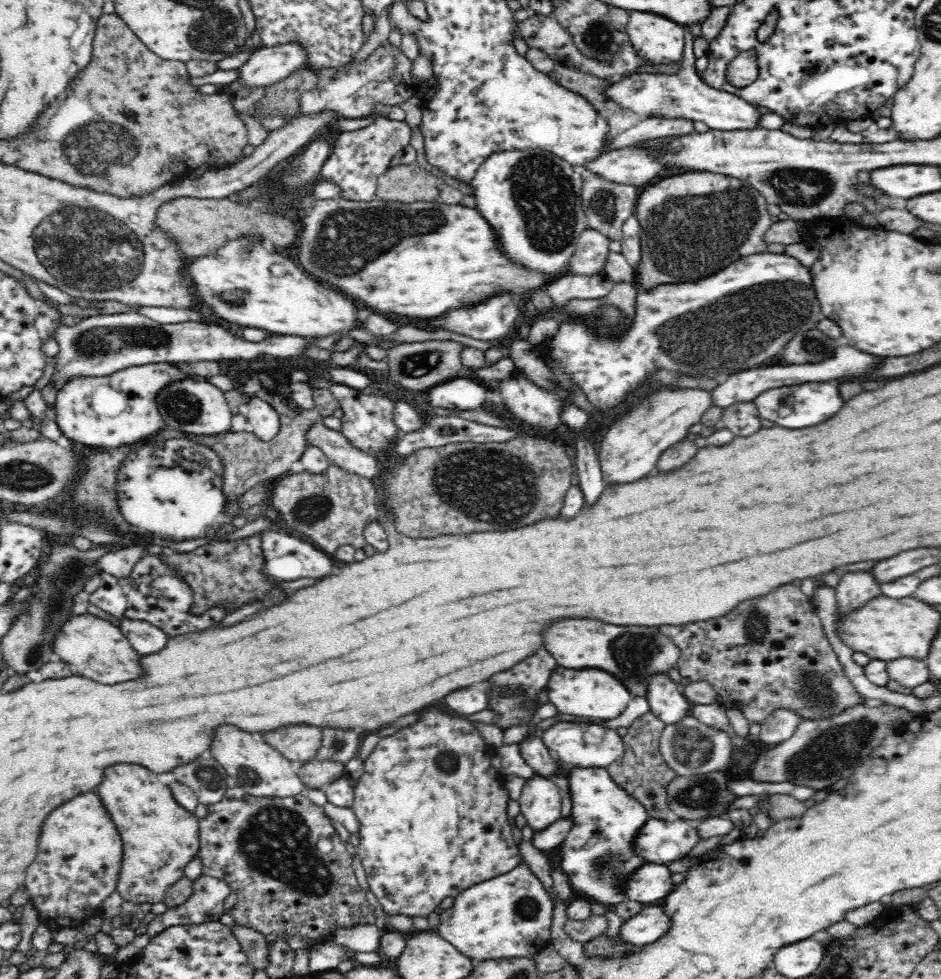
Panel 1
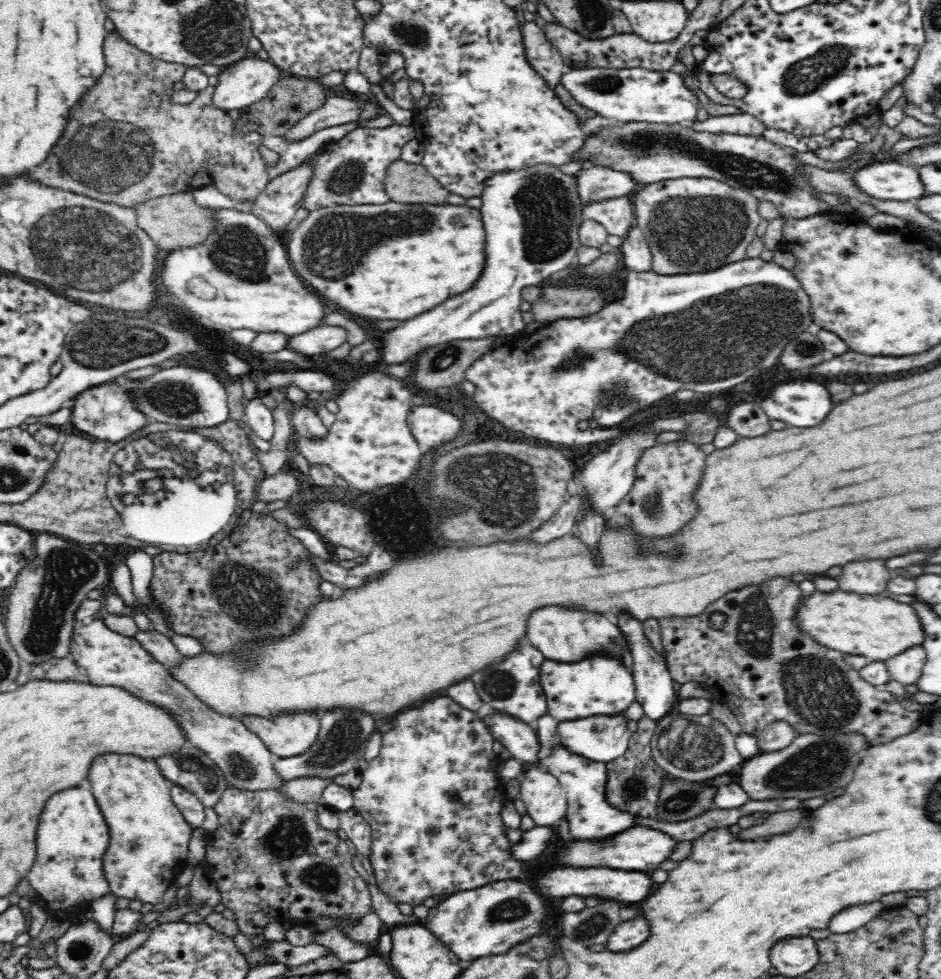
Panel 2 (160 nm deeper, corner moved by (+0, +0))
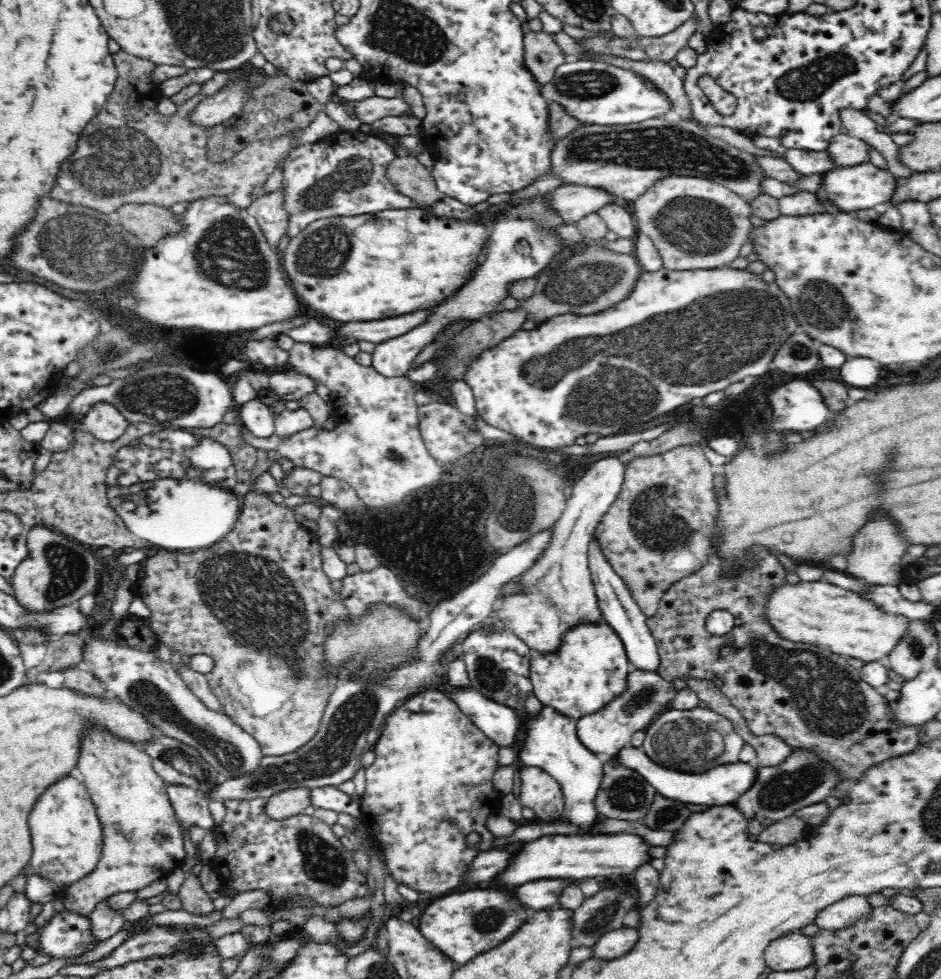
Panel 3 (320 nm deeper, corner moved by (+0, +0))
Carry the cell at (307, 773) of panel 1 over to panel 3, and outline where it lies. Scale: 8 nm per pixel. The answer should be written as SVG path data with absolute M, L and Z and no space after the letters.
M291 788L266 799L266 815L270 819L285 819L303 812L310 806L309 788Z

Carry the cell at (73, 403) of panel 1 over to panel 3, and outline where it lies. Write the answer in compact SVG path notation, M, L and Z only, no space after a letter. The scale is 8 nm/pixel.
M96 403L87 413L82 421L73 425L75 429L86 431L99 441L112 442L120 438L129 426L120 411L110 403Z

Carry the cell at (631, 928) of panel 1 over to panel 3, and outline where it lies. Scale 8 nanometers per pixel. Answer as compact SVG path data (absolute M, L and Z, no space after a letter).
M620 927L603 934L591 946L592 957L611 961L620 958L636 944L638 940L637 929Z

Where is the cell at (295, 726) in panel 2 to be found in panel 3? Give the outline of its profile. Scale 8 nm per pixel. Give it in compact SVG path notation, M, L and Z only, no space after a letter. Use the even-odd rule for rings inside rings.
M250 490L244 494L239 520L233 530L226 534L226 538L222 542L216 542L214 546L204 548L204 550L196 550L194 554L178 554L178 552L160 550L160 552L156 552L155 555L142 562L144 576L131 582L131 592L134 596L140 597L150 610L148 620L162 644L168 647L171 652L178 653L181 656L192 658L195 655L203 654L214 659L214 668L205 674L213 694L222 703L225 714L258 741L261 752L265 756L283 756L294 753L298 748L310 742L318 732L326 704L328 704L328 698L330 698L330 694L332 694L332 690L336 688L336 682L338 682L338 670L336 668L332 668L332 670L326 668L322 642L326 640L326 634L330 634L330 630L334 630L336 620L348 620L350 622L348 610L344 610L344 606L342 606L343 598L341 593L336 593L330 587L332 580L323 569L322 545L317 539L316 532L313 533L302 528L294 519L294 515L295 513L291 507L275 504L266 493ZM290 660L298 660L298 664L294 666L294 672L288 666Z

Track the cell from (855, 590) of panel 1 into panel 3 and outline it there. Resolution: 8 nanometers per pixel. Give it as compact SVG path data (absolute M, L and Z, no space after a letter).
M878 512L878 516L872 516L872 520L866 526L862 526L862 530L858 530L858 534L854 536L852 552L848 556L848 568L844 572L867 584L896 587L902 582L900 572L903 566L900 562L908 546L910 542L906 542L906 538L900 534L896 522Z

